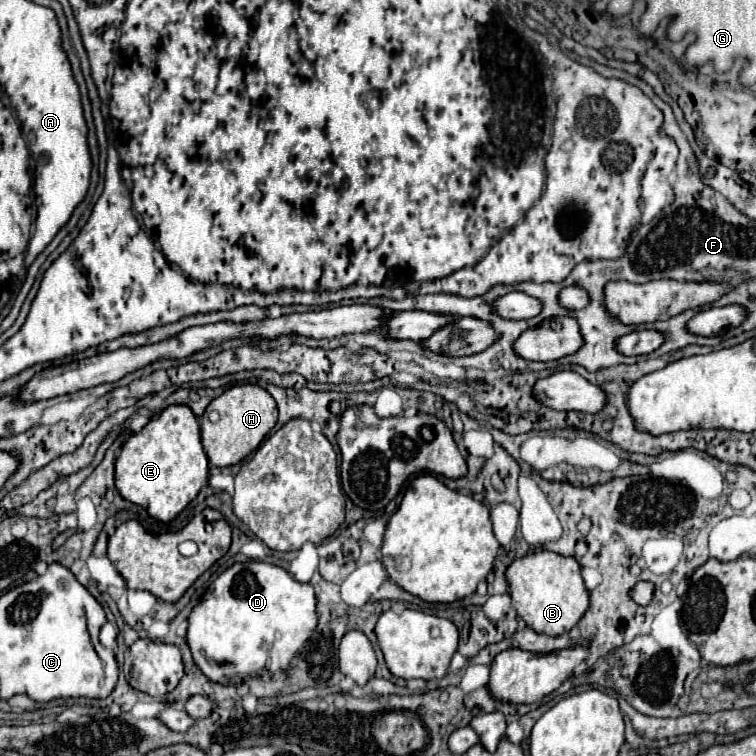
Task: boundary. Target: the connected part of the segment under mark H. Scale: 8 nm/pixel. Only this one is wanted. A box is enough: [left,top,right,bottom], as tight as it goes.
[199,384,277,466]

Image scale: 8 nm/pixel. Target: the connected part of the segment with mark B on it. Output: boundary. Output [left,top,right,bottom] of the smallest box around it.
[507,550,589,636]

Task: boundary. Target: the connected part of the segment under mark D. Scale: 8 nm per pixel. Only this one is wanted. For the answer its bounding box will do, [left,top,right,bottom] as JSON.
[187,562,317,684]

